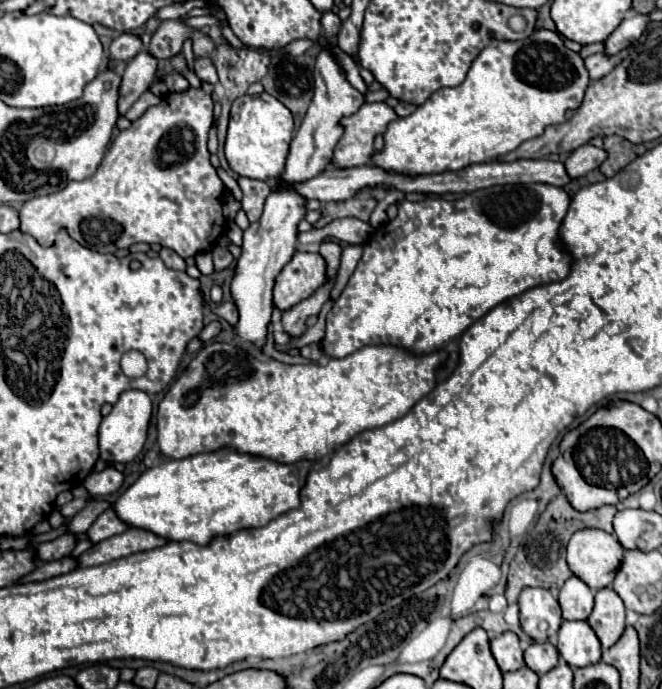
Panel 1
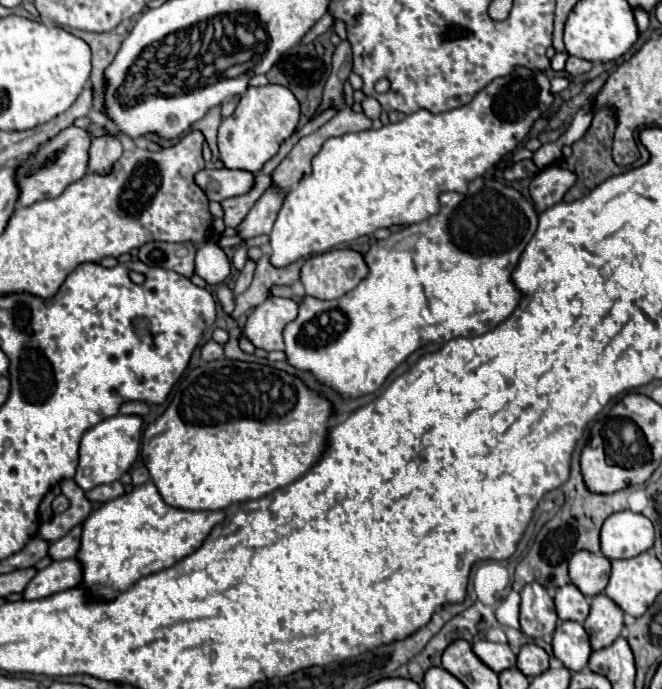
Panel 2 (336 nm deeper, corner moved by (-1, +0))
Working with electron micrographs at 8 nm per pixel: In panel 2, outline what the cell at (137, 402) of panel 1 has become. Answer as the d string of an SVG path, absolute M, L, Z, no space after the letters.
M114 415L88 429L80 441L80 463L74 475L76 485L84 491L90 491L92 487L118 481L138 457L140 435L142 419L138 415Z

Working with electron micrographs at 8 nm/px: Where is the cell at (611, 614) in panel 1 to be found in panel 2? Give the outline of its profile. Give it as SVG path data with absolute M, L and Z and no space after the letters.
M604 593L592 597L590 615L584 627L594 651L612 645L620 637L620 631L624 627L622 619L624 619L622 609L610 597L606 597Z

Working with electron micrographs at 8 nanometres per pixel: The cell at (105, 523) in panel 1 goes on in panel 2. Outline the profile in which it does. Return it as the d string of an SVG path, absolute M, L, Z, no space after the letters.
M74 527L68 535L64 535L62 539L50 543L48 547L48 557L52 561L64 561L64 559L72 559L76 557L78 549L80 549L80 533L82 533L82 527Z

